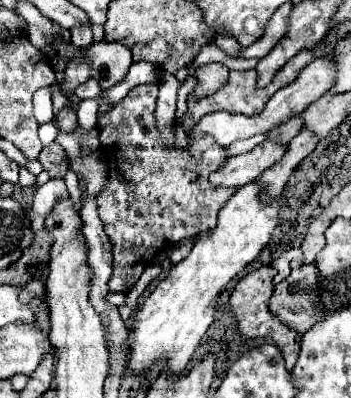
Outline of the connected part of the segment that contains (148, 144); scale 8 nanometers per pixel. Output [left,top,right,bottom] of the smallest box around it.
[97,49,315,293]

